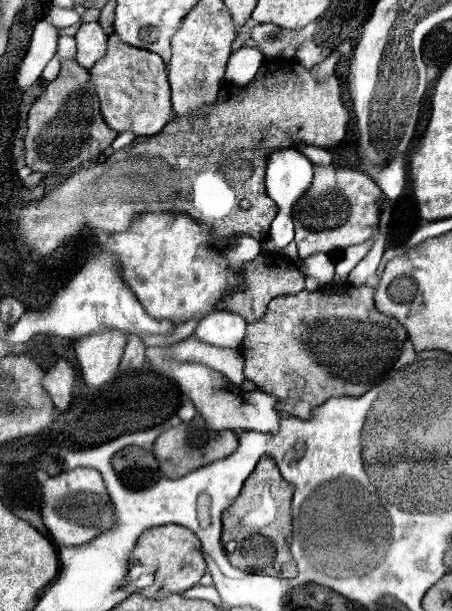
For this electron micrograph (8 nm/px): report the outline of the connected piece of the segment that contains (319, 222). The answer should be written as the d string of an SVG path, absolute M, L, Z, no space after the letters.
M316 166L316 180L312 190L300 198L294 224L296 224L296 246L300 258L308 258L314 252L332 252L336 248L348 248L370 240L380 222L380 200L384 198L380 186L360 170Z

